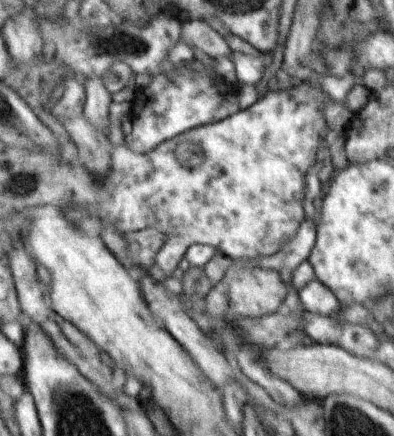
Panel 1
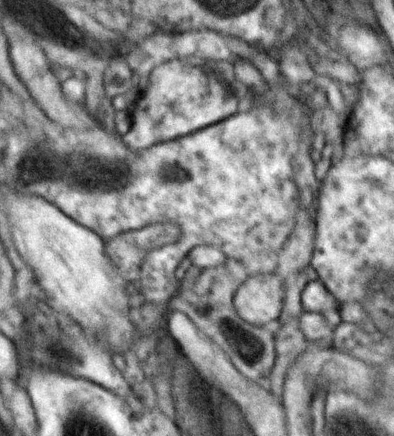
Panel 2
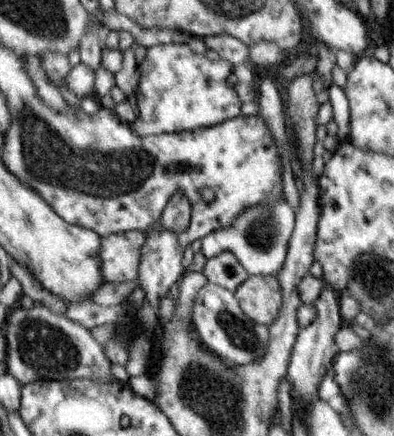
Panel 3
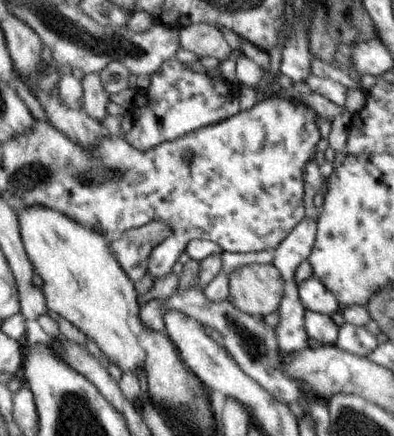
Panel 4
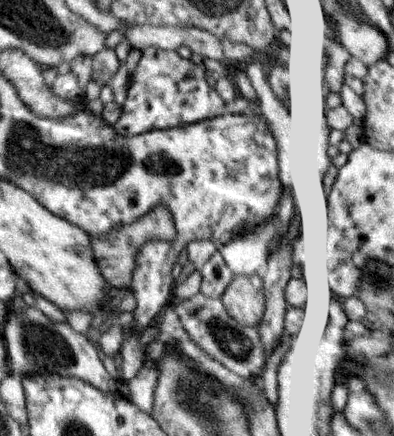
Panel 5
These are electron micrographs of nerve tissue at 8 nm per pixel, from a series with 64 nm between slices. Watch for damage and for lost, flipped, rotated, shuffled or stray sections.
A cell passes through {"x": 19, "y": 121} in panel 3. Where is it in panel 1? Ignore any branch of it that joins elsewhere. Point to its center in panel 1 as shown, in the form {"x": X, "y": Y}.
{"x": 248, "y": 200}

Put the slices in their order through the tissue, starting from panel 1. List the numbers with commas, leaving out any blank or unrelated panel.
1, 4, 2, 5, 3

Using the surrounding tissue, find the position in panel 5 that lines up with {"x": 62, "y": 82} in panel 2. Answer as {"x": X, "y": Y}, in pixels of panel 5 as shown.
{"x": 49, "y": 83}

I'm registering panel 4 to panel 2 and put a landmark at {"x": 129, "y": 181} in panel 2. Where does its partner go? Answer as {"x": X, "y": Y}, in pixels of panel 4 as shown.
{"x": 134, "y": 178}

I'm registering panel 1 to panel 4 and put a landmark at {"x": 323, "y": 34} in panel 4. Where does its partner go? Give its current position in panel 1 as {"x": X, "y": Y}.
{"x": 326, "y": 29}

